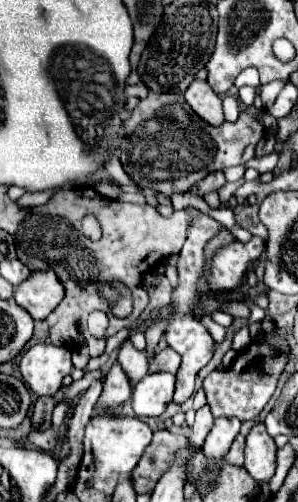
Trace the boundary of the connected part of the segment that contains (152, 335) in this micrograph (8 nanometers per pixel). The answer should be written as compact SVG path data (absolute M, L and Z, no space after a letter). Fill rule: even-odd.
M164 318L158 320L158 322L152 322L152 324L148 326L148 330L146 330L146 342L148 342L146 354L148 354L148 358L154 356L154 348L158 346L158 340L160 340L160 336L162 336L164 330L166 330L166 320L164 320Z

